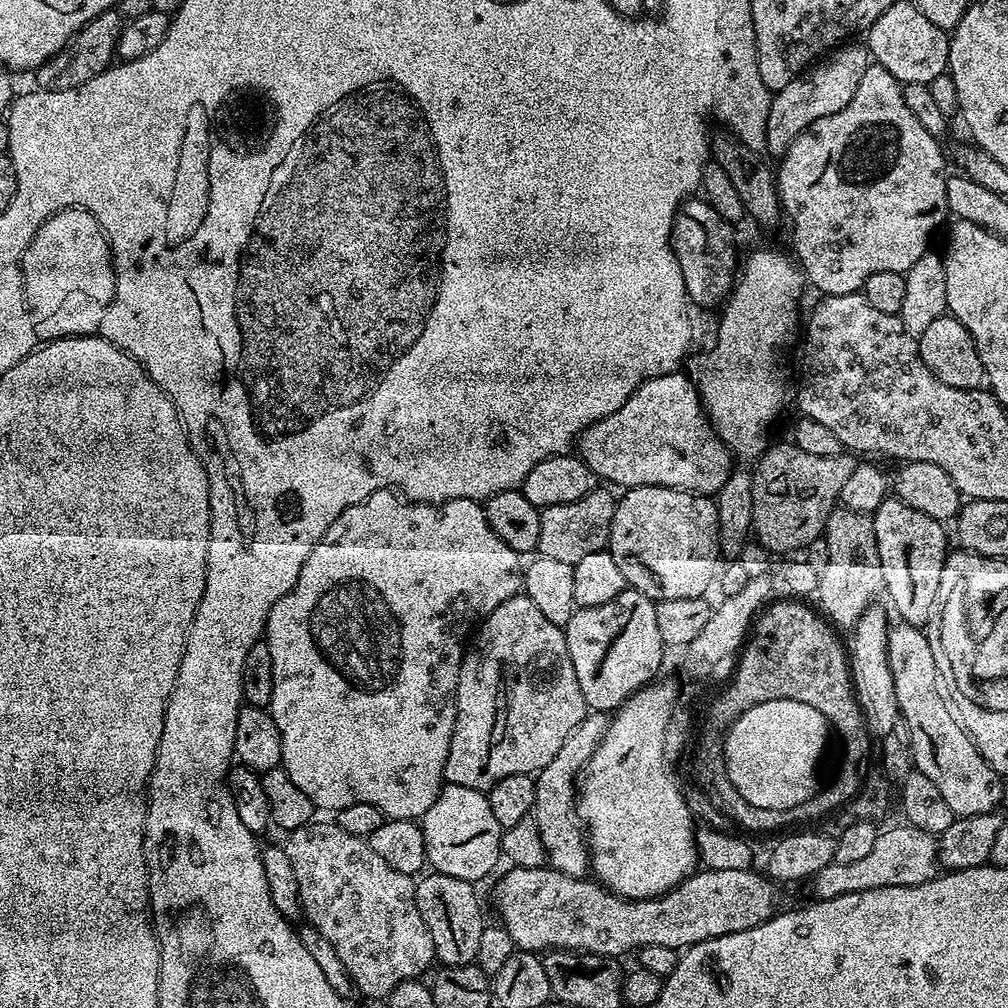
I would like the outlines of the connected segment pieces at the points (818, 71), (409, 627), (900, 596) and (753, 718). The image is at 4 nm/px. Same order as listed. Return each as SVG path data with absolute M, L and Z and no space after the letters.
M845 42L832 49L819 62L794 77L782 90L774 93L770 102L770 114L766 118L767 151L773 152L776 158L784 155L784 151L818 118L841 112L850 98L858 91L858 82L862 82L862 74L866 74L870 63L870 53L863 43Z
M379 488L362 502L342 510L338 518L326 530L326 534L310 550L310 558L298 574L298 582L268 612L263 639L270 650L270 662L274 670L274 690L268 711L278 726L282 738L280 763L290 774L291 780L306 793L306 798L317 809L329 808L332 814L346 806L366 802L378 806L384 817L390 820L419 821L434 806L440 789L445 783L444 767L450 754L450 738L454 734L456 721L456 687L458 674L464 661L466 641L470 633L489 616L495 608L502 606L506 598L517 595L522 588L522 556L510 550L486 522L483 507L475 500L447 500L444 504L418 504L401 498L395 491Z
M889 498L887 500L884 500L882 502L882 506L878 506L878 510L876 512L871 513L871 518L872 518L872 521L874 522L874 538L878 538L878 558L882 558L882 578L884 579L884 592L886 593L886 596L889 596L889 598L892 599L893 605L891 604L891 607L894 609L894 612L895 612L894 607L896 607L896 612L898 615L900 615L897 617L899 617L899 619L901 621L903 621L903 623L914 624L917 626L927 625L927 623L926 623L927 620L931 621L934 616L934 609L936 607L936 599L938 598L938 586L942 582L942 574L944 573L944 561L947 560L950 555L950 547L948 548L948 536L946 533L944 533L945 525L943 523L941 523L941 521L935 520L934 518L930 518L926 514L922 514L922 510L914 510L914 506L906 506L898 498Z
M780 700L751 706L727 728L724 768L732 790L750 806L766 810L798 808L816 795L816 763L830 737L828 717L803 702Z

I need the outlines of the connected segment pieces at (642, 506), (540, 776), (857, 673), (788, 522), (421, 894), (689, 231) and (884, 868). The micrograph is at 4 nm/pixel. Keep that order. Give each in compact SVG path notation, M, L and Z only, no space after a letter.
M638 486L627 489L616 502L614 522L610 526L607 552L618 562L627 587L649 596L653 602L670 598L698 598L717 583L722 567L720 527L715 499L662 486Z
M589 711L582 722L578 722L578 726L566 734L566 742L562 742L558 754L554 754L554 758L550 758L550 762L546 762L546 766L534 776L536 801L532 807L532 817L536 820L538 835L542 838L547 867L562 874L584 878L590 872L590 853L578 819L578 777L604 737L609 723L605 713Z
M879 603L868 607L862 614L862 618L858 618L856 627L851 629L850 669L852 687L856 694L856 700L860 703L860 709L864 711L864 720L868 723L869 733L876 738L879 736L888 738L891 737L894 730L894 722L900 716L900 707L894 694L894 674L890 674L888 665L889 609L880 607Z
M794 442L788 444L776 444L765 448L754 467L752 474L752 532L755 543L770 554L776 552L796 552L807 549L810 542L821 539L824 527L830 518L830 514L838 507L838 501L842 494L842 485L858 463L857 457L852 454L841 454L822 458L818 454L806 454Z
M435 870L421 875L416 880L418 914L422 914L422 922L434 942L436 960L441 965L471 965L476 959L486 919L483 910L480 909L480 900L472 888L475 888L473 881L450 878L450 874L442 874Z
M689 198L676 211L672 223L672 251L678 258L678 266L682 266L682 278L693 305L701 304L704 308L719 305L731 292L738 268L732 228L733 225L719 216L703 198Z
M907 822L893 828L877 831L874 847L855 862L838 862L822 866L818 874L810 877L813 897L816 900L838 898L862 890L878 890L882 886L918 886L938 875L938 840L933 833L918 830Z

